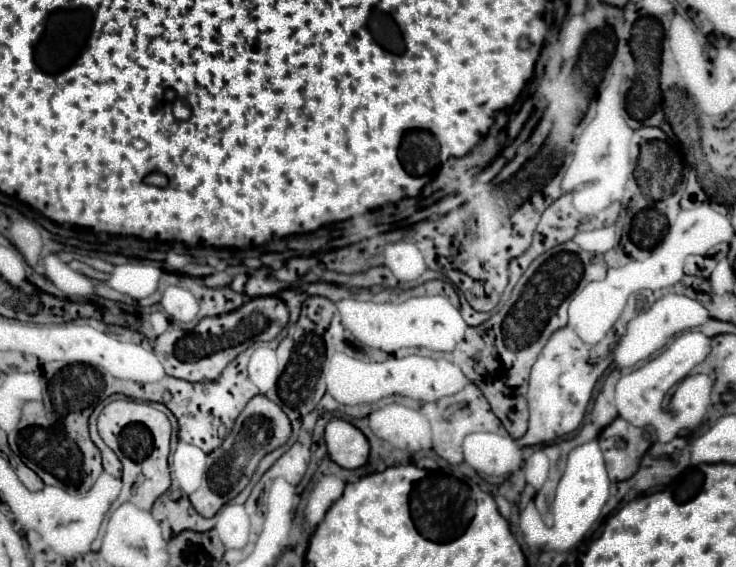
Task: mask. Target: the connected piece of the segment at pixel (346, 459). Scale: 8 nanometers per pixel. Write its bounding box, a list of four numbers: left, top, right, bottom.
[325,418,369,468]

